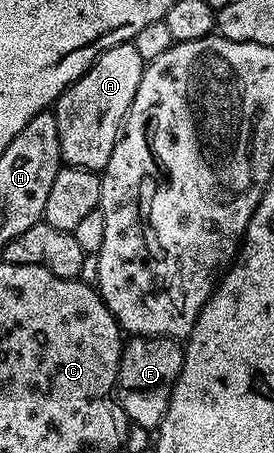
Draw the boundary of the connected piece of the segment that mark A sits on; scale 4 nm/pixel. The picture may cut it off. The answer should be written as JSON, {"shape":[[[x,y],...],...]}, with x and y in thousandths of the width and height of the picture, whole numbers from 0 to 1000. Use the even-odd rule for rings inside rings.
{"shape":[[[485,93],[416,97],[409,106],[383,106],[372,119],[332,139],[325,155],[310,163],[296,163],[296,172],[281,172],[274,185],[255,185],[255,190],[215,210],[215,219],[204,221],[193,232],[193,245],[201,249],[201,267],[208,269],[208,296],[215,298],[215,340],[234,364],[263,371],[307,371],[328,380],[372,382],[376,369],[391,364],[398,349],[412,340],[412,322],[434,309],[434,296],[449,287],[449,269],[464,263],[464,245],[485,234],[485,216],[500,208],[500,190],[515,190],[526,148],[529,137],[515,128],[515,119],[500,119],[500,102]]]}

